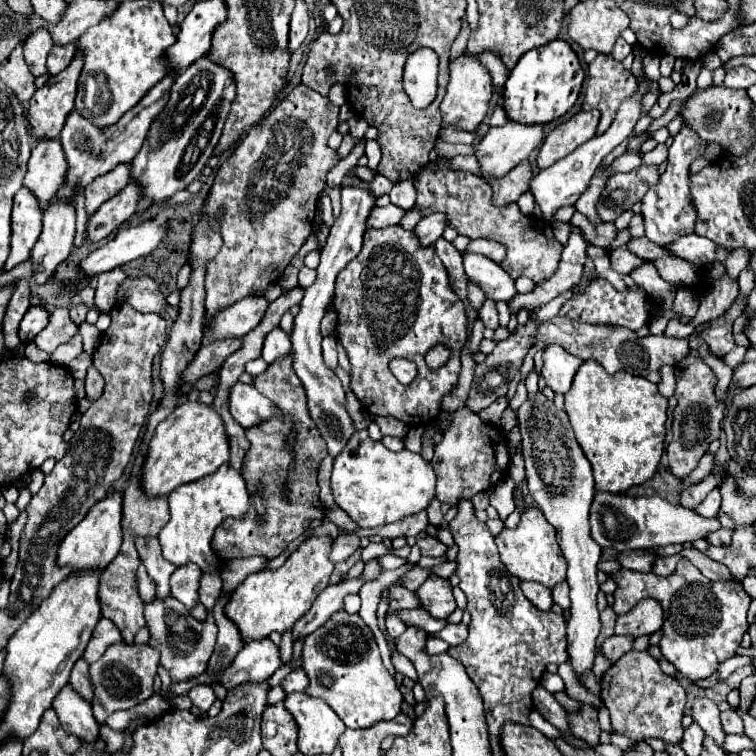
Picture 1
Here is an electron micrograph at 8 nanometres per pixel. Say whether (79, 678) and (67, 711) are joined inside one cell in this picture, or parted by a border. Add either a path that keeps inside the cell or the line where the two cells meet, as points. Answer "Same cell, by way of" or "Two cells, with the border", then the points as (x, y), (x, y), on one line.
Two cells, with the border (69, 683), (85, 701), (91, 703)

